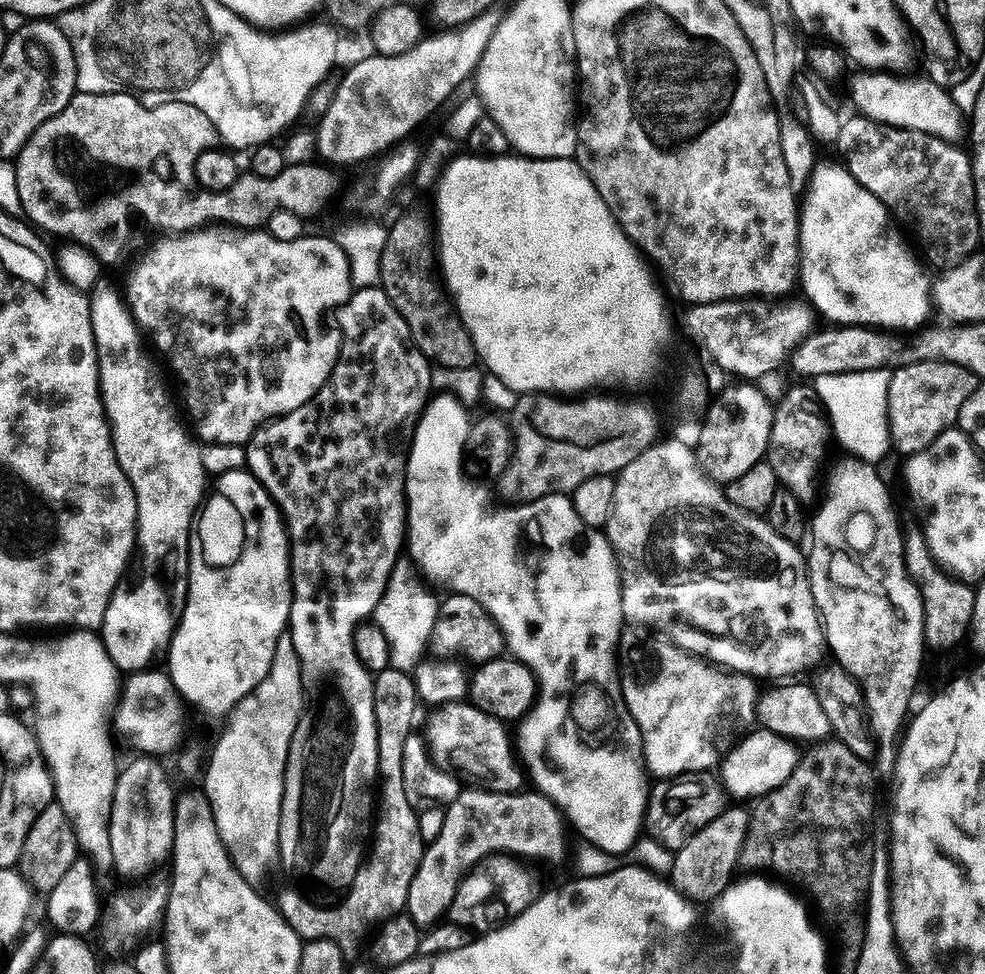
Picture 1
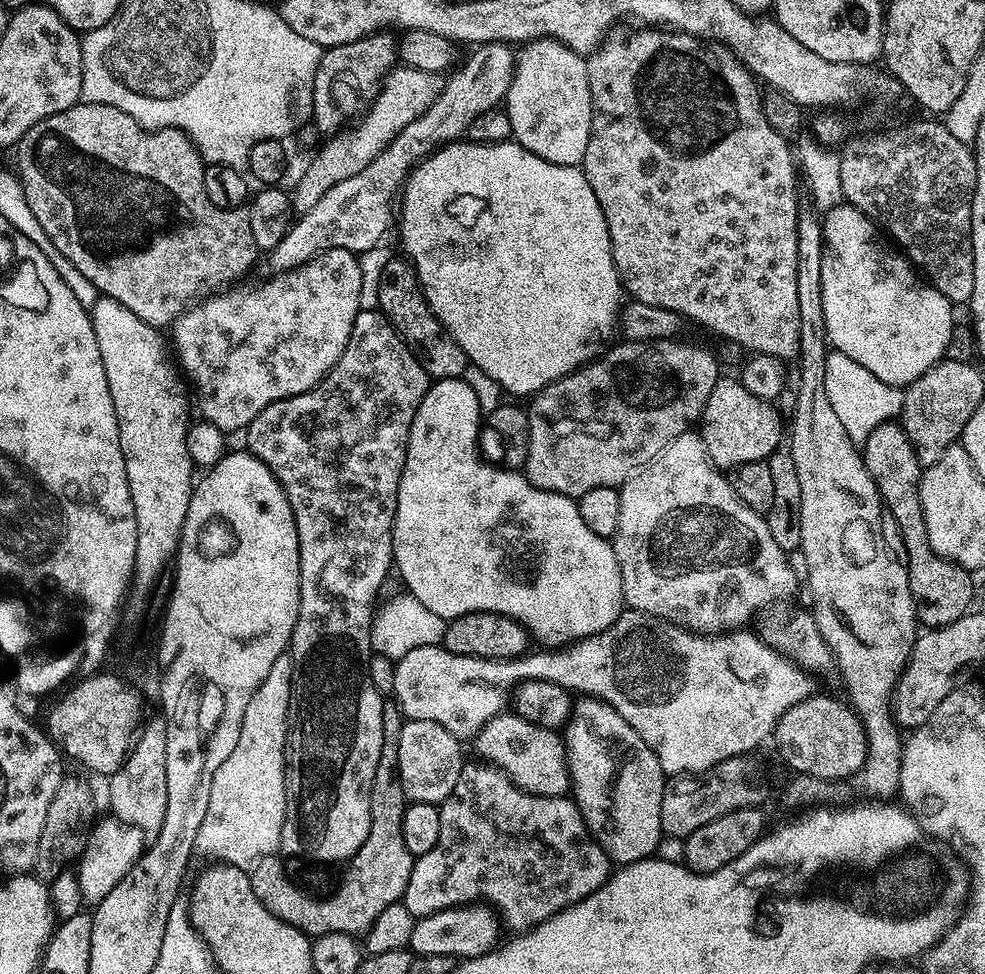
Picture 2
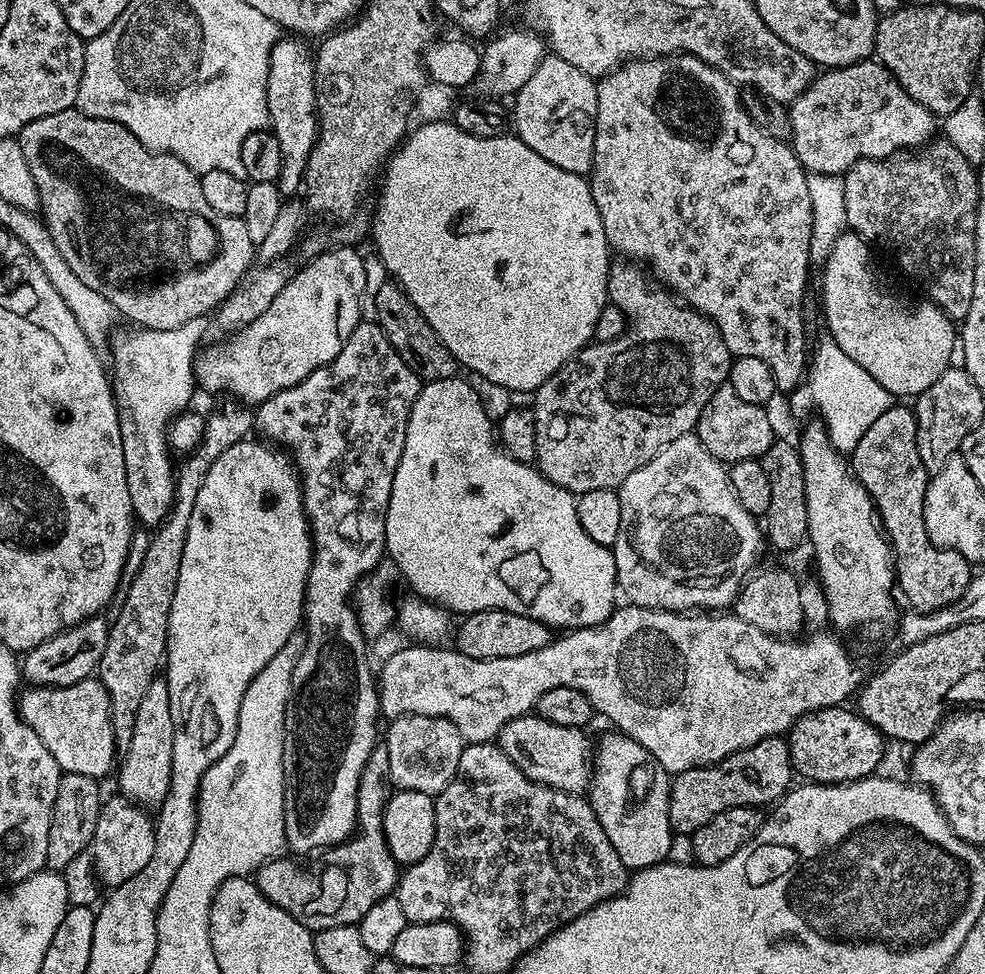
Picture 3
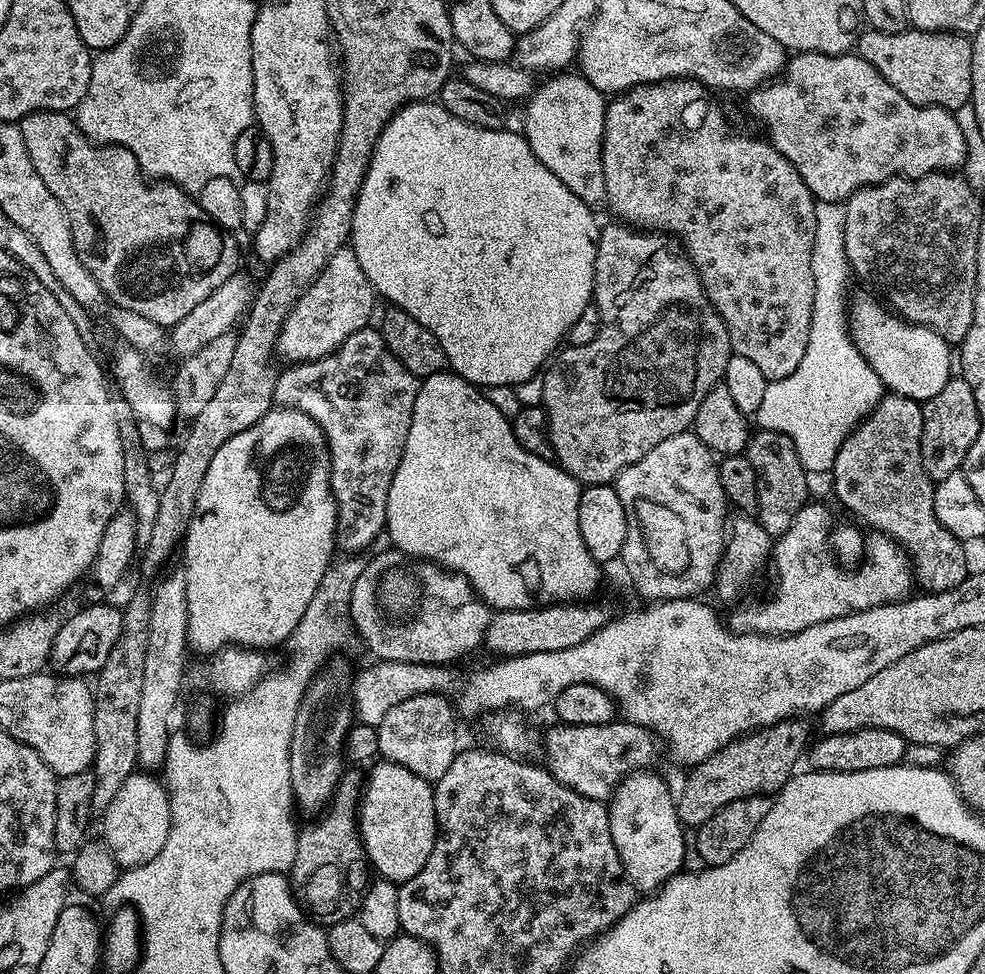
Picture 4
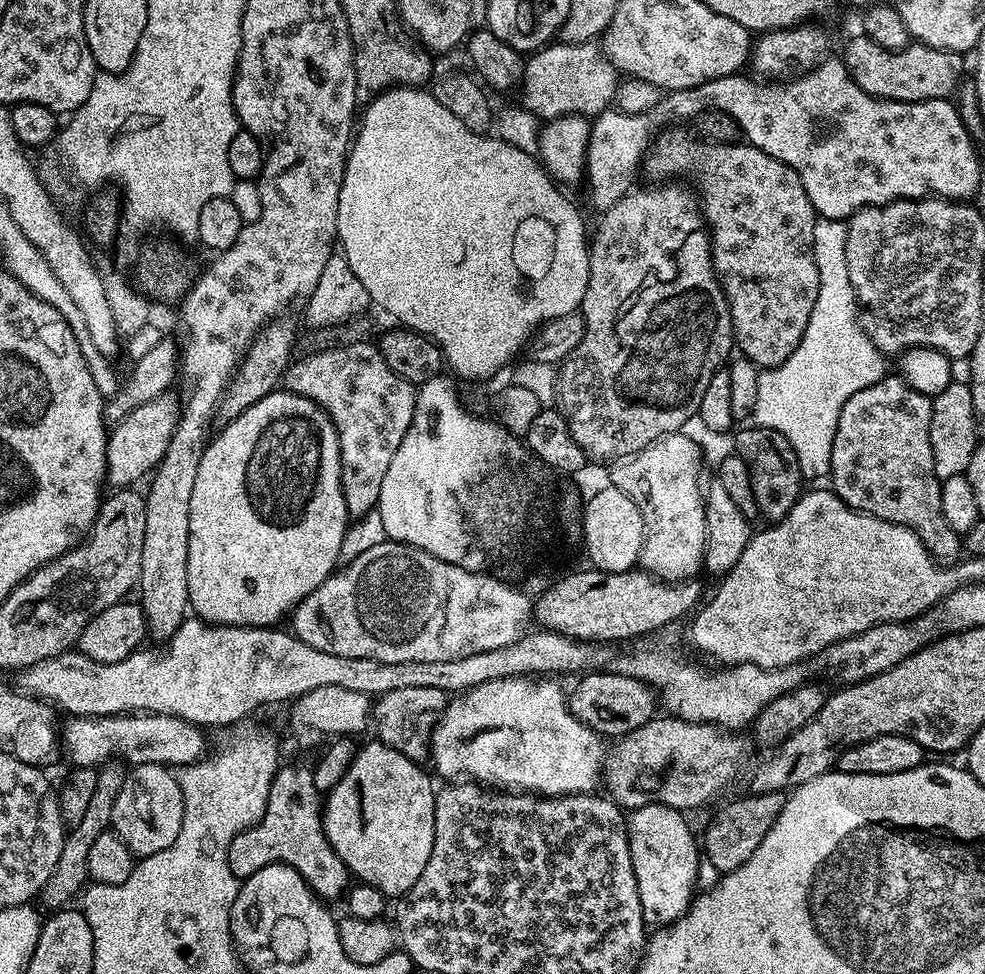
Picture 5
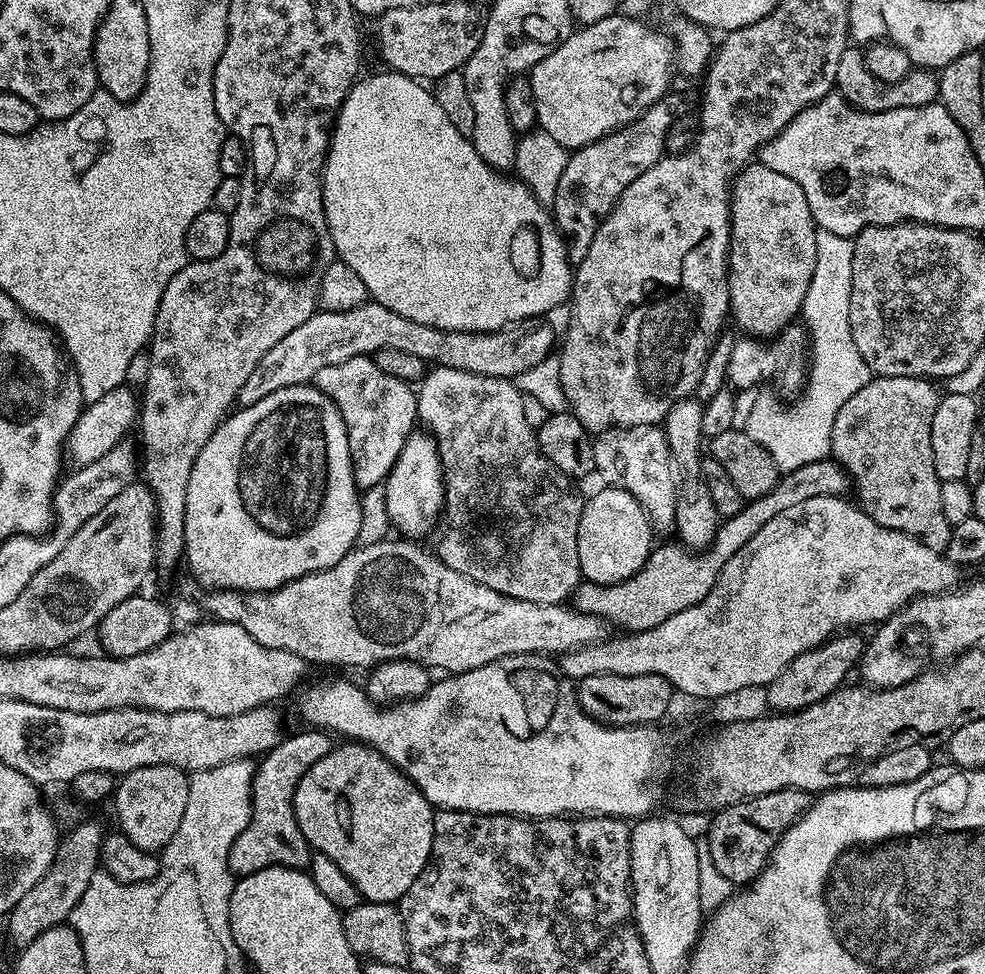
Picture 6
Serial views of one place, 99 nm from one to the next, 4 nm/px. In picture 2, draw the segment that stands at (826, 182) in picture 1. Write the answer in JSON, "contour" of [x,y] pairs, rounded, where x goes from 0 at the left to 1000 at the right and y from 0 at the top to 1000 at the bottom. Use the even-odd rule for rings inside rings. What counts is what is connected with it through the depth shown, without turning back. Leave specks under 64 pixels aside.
{"contour":[[[854,207],[848,214],[840,215],[835,233],[835,318],[839,326],[842,354],[871,372],[871,376],[883,380],[883,384],[895,392],[911,396],[927,394],[932,387],[940,384],[940,380],[959,369],[958,360],[969,336],[966,309],[936,285],[921,263],[909,254],[901,255],[893,247],[894,239],[887,227],[864,209]]]}

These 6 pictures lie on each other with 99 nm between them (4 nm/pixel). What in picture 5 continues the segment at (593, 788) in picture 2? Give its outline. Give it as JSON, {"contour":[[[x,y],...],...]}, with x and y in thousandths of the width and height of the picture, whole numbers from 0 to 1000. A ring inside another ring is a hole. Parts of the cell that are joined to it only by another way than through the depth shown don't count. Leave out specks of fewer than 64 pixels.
{"contour":[[[657,825],[645,831],[637,839],[638,863],[640,864],[640,885],[644,889],[644,901],[648,910],[648,922],[652,926],[654,948],[658,951],[677,951],[685,947],[705,923],[708,915],[707,898],[713,878],[709,870],[709,858],[703,855],[701,847],[694,843],[695,835],[675,825]]]}

